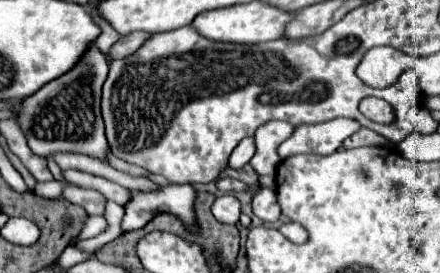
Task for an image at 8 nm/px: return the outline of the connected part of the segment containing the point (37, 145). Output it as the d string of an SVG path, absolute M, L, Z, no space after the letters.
M96 45L80 59L80 63L66 75L50 81L40 91L30 95L18 107L18 123L28 137L28 147L40 157L60 151L74 151L106 161L108 141L104 135L104 121L100 115L100 93L108 77L108 61Z

